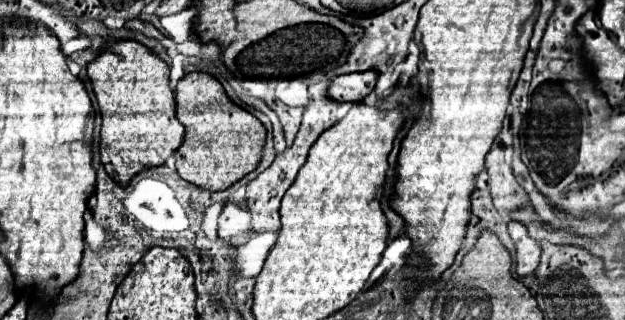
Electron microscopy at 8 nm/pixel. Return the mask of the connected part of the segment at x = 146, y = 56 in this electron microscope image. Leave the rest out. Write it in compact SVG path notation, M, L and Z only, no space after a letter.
M122 40L88 64L88 76L102 112L102 164L108 176L126 188L142 170L166 164L182 144L184 126L176 118L176 100L168 86L170 68L146 46Z

